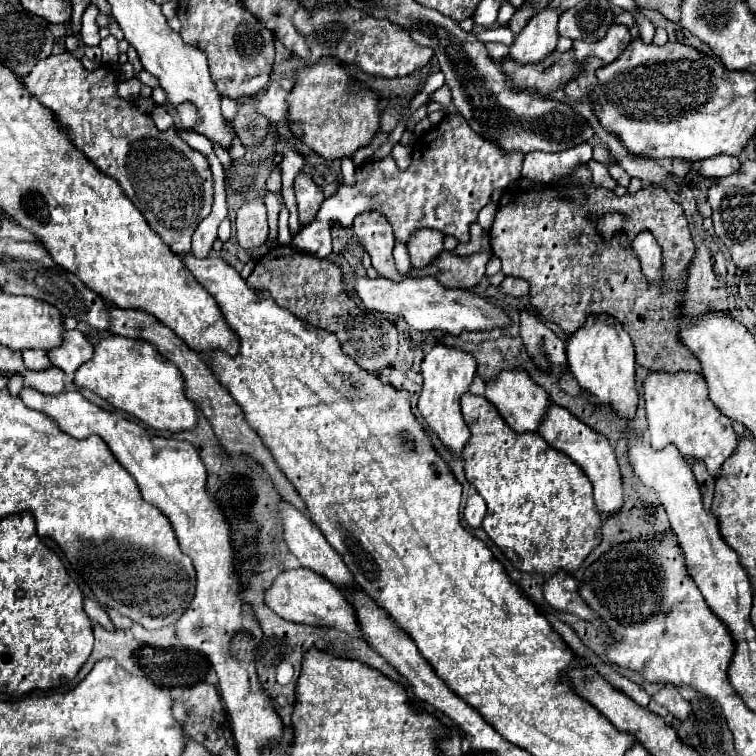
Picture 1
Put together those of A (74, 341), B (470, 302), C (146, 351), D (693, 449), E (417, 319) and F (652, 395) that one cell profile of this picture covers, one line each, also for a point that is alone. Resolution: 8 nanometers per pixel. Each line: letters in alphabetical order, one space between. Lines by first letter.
A
B E
C
D F

